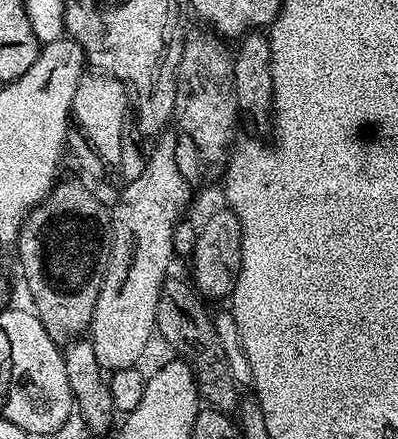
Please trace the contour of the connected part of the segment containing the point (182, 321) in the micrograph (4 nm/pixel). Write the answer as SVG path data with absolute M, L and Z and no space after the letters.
M172 275L161 287L155 332L159 336L164 336L165 343L176 352L173 354L190 367L200 392L201 402L207 408L231 414L232 408L236 405L236 381L232 378L231 367L228 366L228 353L220 342L220 333L216 330L215 323L208 318L208 313L204 310L205 302L201 294L187 280L185 281L179 281Z

